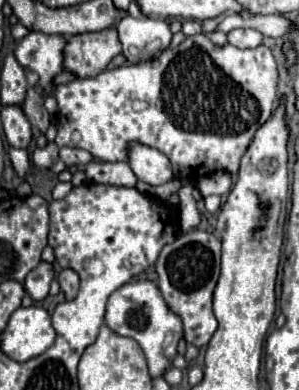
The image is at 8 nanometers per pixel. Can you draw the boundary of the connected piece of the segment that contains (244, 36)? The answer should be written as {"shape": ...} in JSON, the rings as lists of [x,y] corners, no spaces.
{"shape":[[[231,29],[231,31],[227,33],[227,41],[229,41],[231,45],[235,45],[235,47],[245,49],[245,47],[261,45],[263,35],[261,35],[259,31],[255,31],[255,29]]]}

